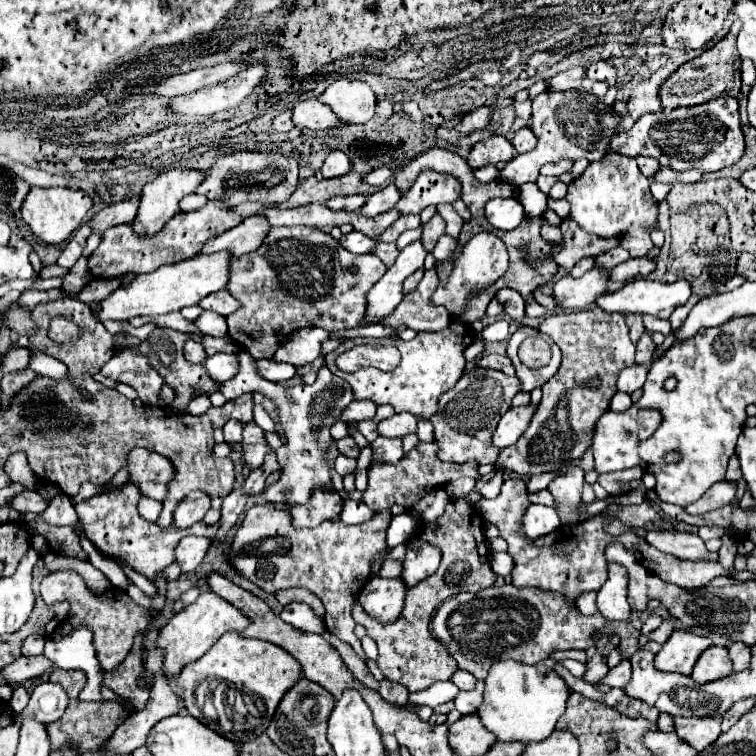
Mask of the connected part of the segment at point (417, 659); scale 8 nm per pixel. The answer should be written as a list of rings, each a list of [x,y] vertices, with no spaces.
[[[462,498],[452,500],[448,504],[448,510],[444,512],[444,518],[440,518],[440,522],[432,522],[432,526],[422,526],[420,530],[422,540],[434,542],[436,546],[440,546],[442,550],[440,568],[436,570],[434,576],[424,578],[420,586],[408,590],[404,610],[396,618],[396,622],[380,624],[376,618],[370,618],[358,602],[352,608],[354,620],[366,628],[368,636],[372,636],[378,646],[376,664],[382,670],[382,674],[392,682],[404,684],[410,692],[426,690],[438,680],[450,680],[452,674],[458,670],[458,664],[448,654],[446,646],[430,636],[430,620],[434,610],[440,606],[440,602],[444,602],[452,594],[478,592],[494,586],[496,574],[490,568],[488,546],[486,546],[482,526],[484,526],[482,520],[478,518],[476,510],[468,502],[464,502]]]

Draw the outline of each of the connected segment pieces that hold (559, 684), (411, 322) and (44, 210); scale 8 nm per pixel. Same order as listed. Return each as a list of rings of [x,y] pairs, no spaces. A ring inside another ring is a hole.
[[[500,660],[488,670],[484,682],[484,702],[478,706],[476,714],[480,716],[484,728],[504,742],[518,740],[528,744],[546,740],[550,732],[554,732],[554,726],[564,714],[566,702],[572,694],[564,678],[544,662],[528,666],[516,660]]]
[[[434,268],[424,272],[424,278],[420,280],[418,288],[404,296],[404,300],[398,304],[394,314],[384,318],[382,324],[388,324],[392,328],[398,328],[406,324],[408,328],[420,332],[420,330],[440,330],[448,324],[448,310],[444,306],[432,306],[430,296],[438,286],[438,274]]]
[[[32,188],[20,208],[22,220],[30,226],[36,238],[46,244],[62,244],[68,240],[76,228],[80,228],[84,216],[92,208],[92,200],[82,190],[70,188]]]

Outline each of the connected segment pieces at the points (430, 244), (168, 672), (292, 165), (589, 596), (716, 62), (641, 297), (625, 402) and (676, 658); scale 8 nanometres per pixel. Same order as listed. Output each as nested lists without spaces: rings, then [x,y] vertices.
[[[436,214],[428,224],[422,226],[422,230],[424,230],[424,234],[422,234],[422,244],[424,244],[424,248],[426,248],[428,252],[434,250],[438,238],[444,234],[444,228],[446,228],[446,222],[444,222],[438,214]]]
[[[202,592],[200,598],[194,604],[188,604],[182,612],[174,614],[160,630],[158,638],[156,638],[156,646],[164,650],[164,676],[168,678],[176,678],[182,668],[188,662],[198,660],[204,652],[210,650],[212,644],[216,644],[216,640],[224,634],[224,632],[238,632],[244,630],[244,626],[248,626],[248,618],[244,618],[236,608],[228,606],[228,602],[216,598],[216,594]]]
[[[234,152],[228,154],[224,158],[220,158],[210,170],[206,180],[198,186],[198,194],[204,194],[208,200],[214,198],[224,198],[224,202],[228,204],[242,204],[242,202],[284,202],[290,198],[290,194],[296,190],[298,186],[298,162],[294,158],[288,158],[284,154],[278,152]]]
[[[584,592],[580,598],[578,598],[578,610],[584,614],[584,616],[592,616],[598,612],[596,608],[596,592]]]
[[[738,22],[732,24],[730,32],[712,48],[702,52],[698,58],[684,62],[676,72],[672,72],[658,90],[662,110],[674,110],[676,106],[696,106],[718,96],[738,96],[740,92],[740,56],[736,52],[736,36],[738,36]]]
[[[636,280],[624,284],[620,290],[600,294],[596,298],[598,308],[606,314],[650,314],[660,320],[668,320],[674,308],[686,304],[690,298],[690,286],[684,280],[674,284],[662,284],[654,280]]]
[[[618,392],[618,394],[612,398],[612,404],[610,404],[610,408],[616,410],[616,412],[624,412],[624,410],[628,410],[631,406],[632,400],[630,400],[630,396],[628,396],[626,392]]]
[[[676,630],[662,646],[662,650],[656,654],[656,668],[664,672],[680,672],[690,676],[696,660],[708,646],[712,646],[710,638],[686,630]]]

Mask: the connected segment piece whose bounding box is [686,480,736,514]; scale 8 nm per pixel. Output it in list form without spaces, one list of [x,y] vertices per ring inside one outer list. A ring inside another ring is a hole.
[[[722,480],[722,482],[716,482],[716,486],[712,486],[712,490],[708,490],[704,494],[704,498],[694,502],[686,510],[688,510],[688,514],[706,514],[710,510],[730,504],[734,498],[736,498],[736,482]]]

